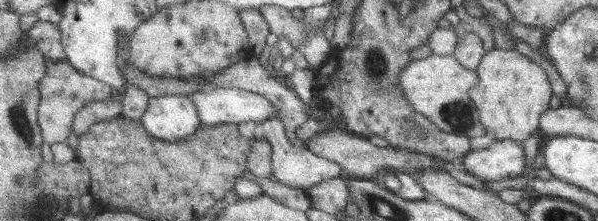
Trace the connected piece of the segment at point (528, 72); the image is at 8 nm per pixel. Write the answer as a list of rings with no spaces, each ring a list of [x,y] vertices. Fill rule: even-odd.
[[[495,48],[485,53],[478,71],[481,81],[473,89],[470,89],[470,96],[480,111],[482,124],[488,133],[494,134],[495,139],[512,139],[518,145],[522,144],[522,140],[530,137],[532,132],[537,131],[540,124],[538,117],[548,108],[548,98],[552,96],[544,70],[515,50],[498,50]]]

